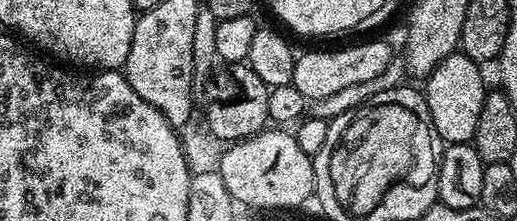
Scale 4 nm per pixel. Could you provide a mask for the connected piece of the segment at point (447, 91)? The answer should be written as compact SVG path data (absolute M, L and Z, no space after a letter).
M455 52L425 79L424 93L428 112L432 112L432 124L442 137L443 143L469 143L476 132L476 123L480 121L480 108L484 108L488 83L482 79L483 67L473 62L466 54Z

